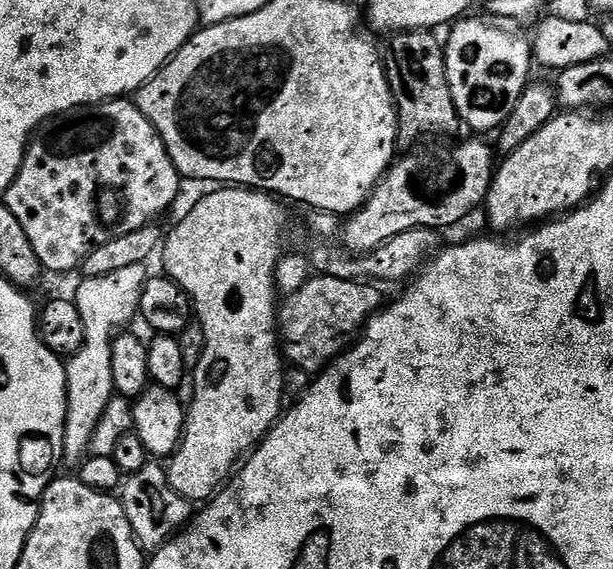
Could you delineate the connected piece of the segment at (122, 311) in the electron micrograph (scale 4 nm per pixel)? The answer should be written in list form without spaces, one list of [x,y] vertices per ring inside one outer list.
[[[146,265],[125,267],[116,273],[85,278],[74,293],[73,299],[81,311],[82,320],[87,327],[87,338],[81,350],[66,363],[67,370],[67,424],[63,444],[66,465],[78,467],[90,449],[94,432],[108,411],[114,397],[112,382],[112,342],[135,316],[143,297],[144,286],[149,279]]]

